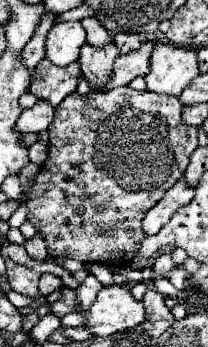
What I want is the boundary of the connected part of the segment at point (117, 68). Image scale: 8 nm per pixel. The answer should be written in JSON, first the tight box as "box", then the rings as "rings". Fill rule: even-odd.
{"box":[104,42,154,90],"rings":[[[146,42],[138,50],[132,50],[130,54],[122,54],[114,60],[112,66],[112,78],[106,82],[104,90],[112,90],[118,86],[128,86],[136,76],[146,76],[150,70],[150,54],[152,54],[154,44]]]}

